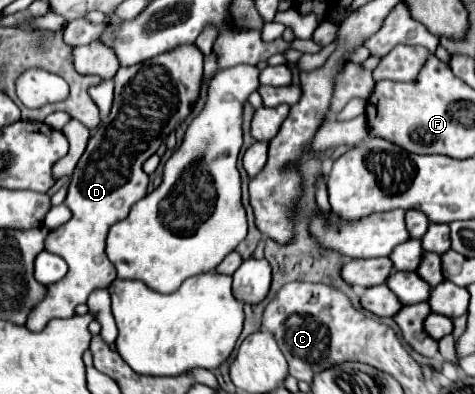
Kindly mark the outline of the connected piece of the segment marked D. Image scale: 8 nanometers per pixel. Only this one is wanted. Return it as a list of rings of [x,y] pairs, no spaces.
[[[183,45],[157,55],[141,67],[121,67],[117,71],[113,77],[115,99],[107,125],[97,127],[89,139],[67,189],[65,205],[71,209],[71,219],[49,231],[45,239],[45,251],[63,257],[69,271],[61,281],[47,285],[43,303],[37,303],[35,311],[27,317],[25,327],[29,331],[41,331],[55,317],[73,317],[75,307],[85,303],[95,289],[105,289],[113,283],[117,273],[105,255],[107,231],[113,223],[125,219],[129,209],[147,195],[149,177],[143,173],[143,163],[159,149],[175,125],[191,113],[191,103],[199,97],[201,75],[203,53],[195,45]]]

